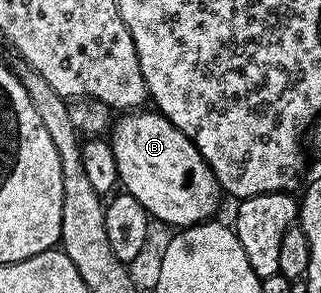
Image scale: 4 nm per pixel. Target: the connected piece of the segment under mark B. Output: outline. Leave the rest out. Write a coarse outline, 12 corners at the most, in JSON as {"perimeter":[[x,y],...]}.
{"perimeter":[[157,110],[123,114],[119,184],[176,230],[210,221],[221,189]]}

